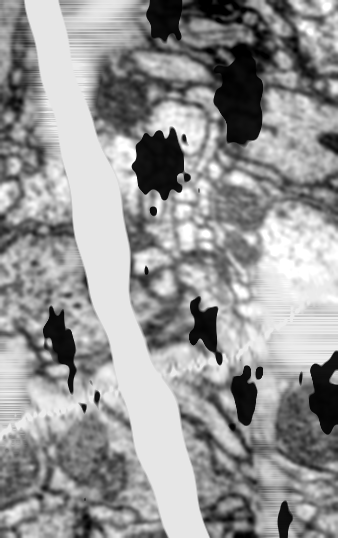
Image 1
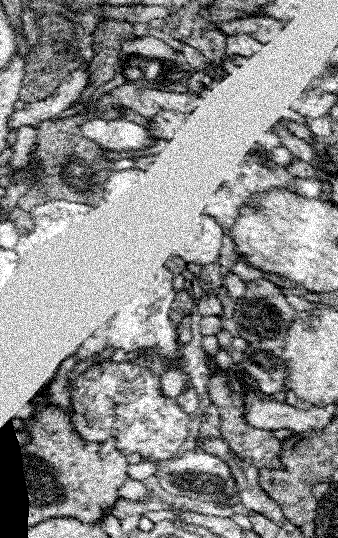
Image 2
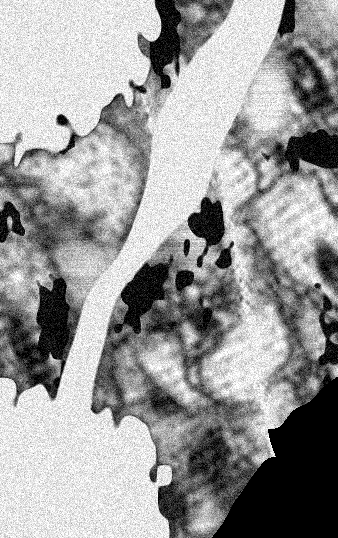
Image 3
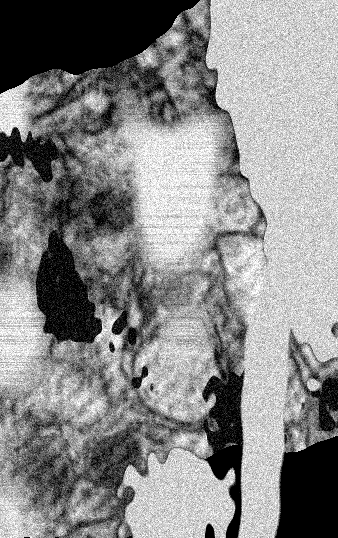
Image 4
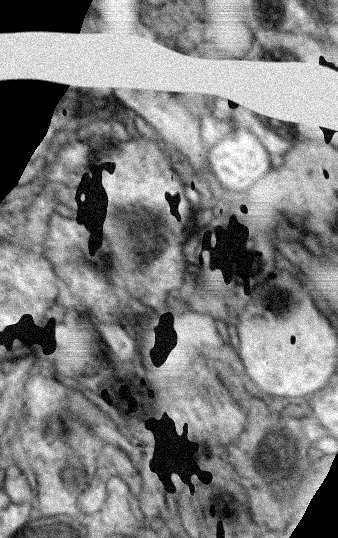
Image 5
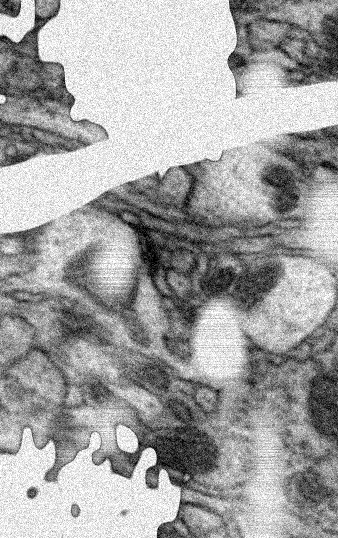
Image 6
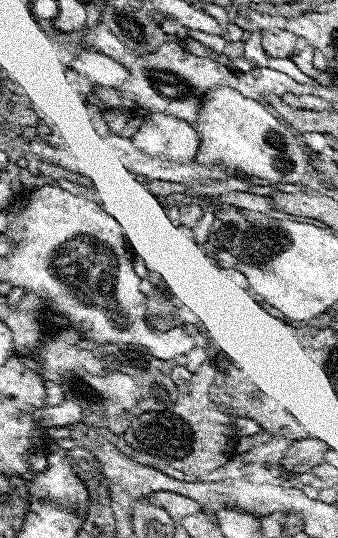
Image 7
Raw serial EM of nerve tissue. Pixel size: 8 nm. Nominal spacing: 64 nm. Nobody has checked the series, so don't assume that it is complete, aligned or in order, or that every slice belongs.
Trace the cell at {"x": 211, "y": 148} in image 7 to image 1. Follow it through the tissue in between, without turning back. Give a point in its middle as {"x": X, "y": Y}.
{"x": 305, "y": 138}

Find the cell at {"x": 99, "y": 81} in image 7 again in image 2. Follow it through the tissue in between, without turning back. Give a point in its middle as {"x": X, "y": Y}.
{"x": 115, "y": 134}

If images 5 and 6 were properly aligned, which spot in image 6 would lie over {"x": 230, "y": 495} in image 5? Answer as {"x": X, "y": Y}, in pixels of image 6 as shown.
{"x": 314, "y": 474}

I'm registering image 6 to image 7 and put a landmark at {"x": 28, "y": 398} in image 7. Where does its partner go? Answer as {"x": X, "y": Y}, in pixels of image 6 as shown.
{"x": 48, "y": 394}

